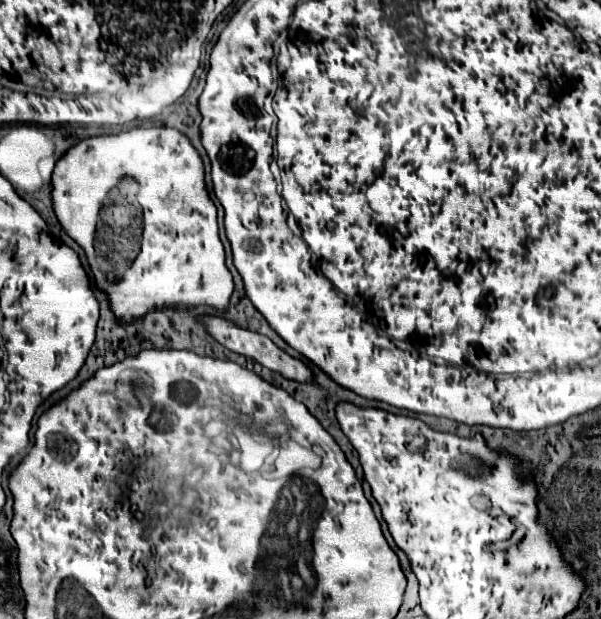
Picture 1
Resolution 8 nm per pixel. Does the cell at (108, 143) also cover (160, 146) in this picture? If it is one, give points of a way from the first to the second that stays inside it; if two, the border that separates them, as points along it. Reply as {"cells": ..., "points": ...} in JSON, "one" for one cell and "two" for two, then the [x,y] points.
{"cells":"one","points":[[134,145]]}

